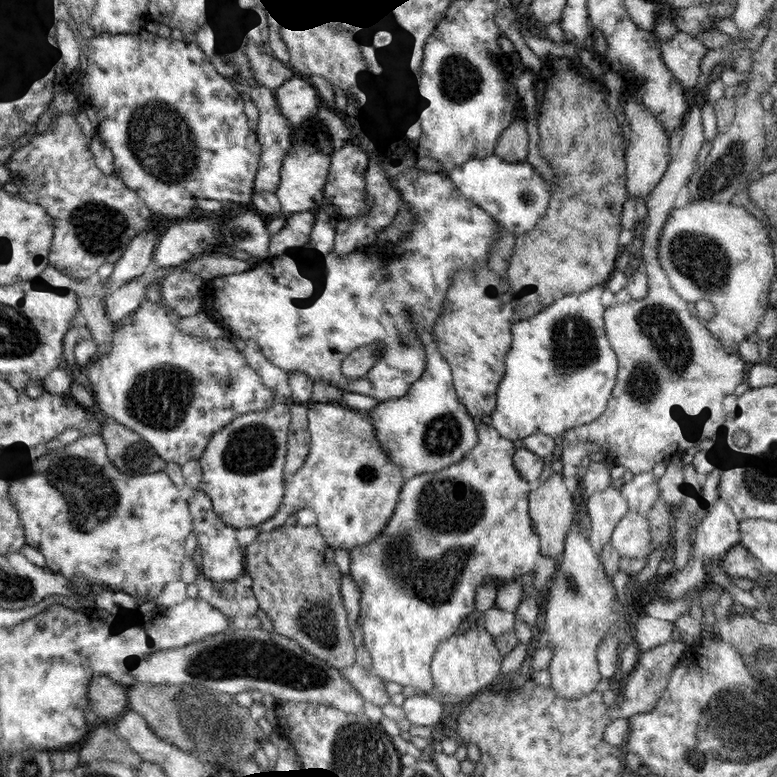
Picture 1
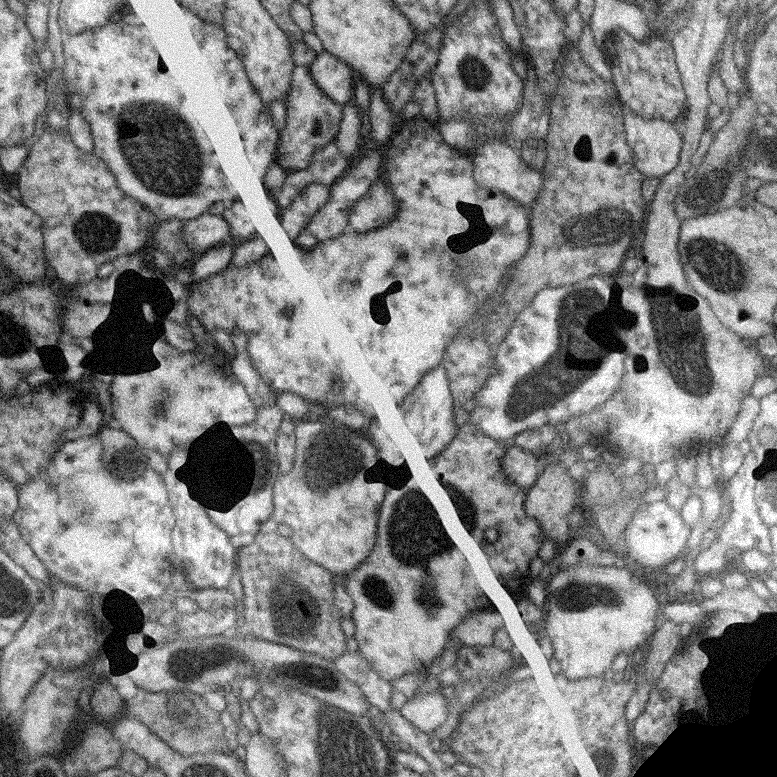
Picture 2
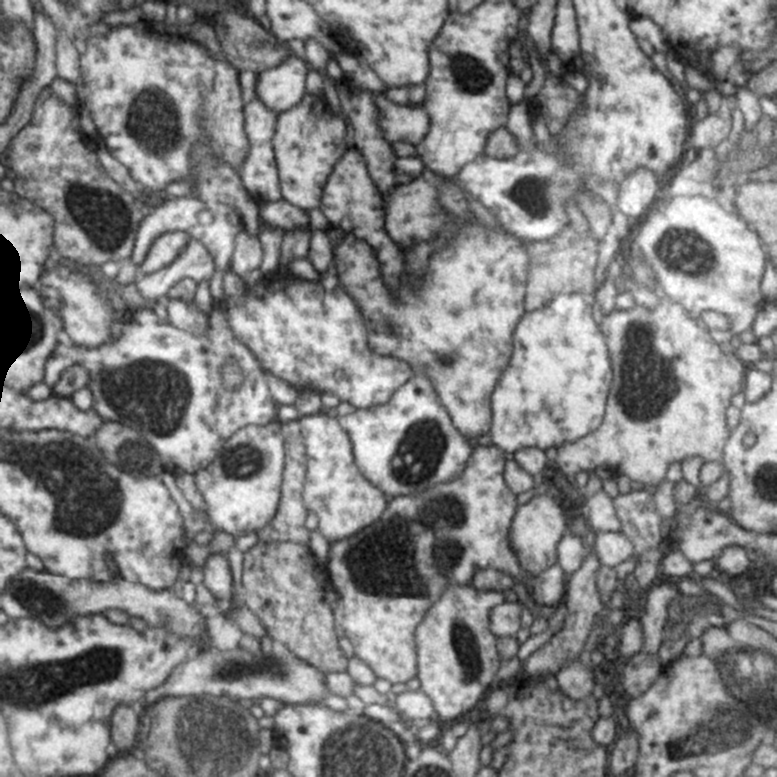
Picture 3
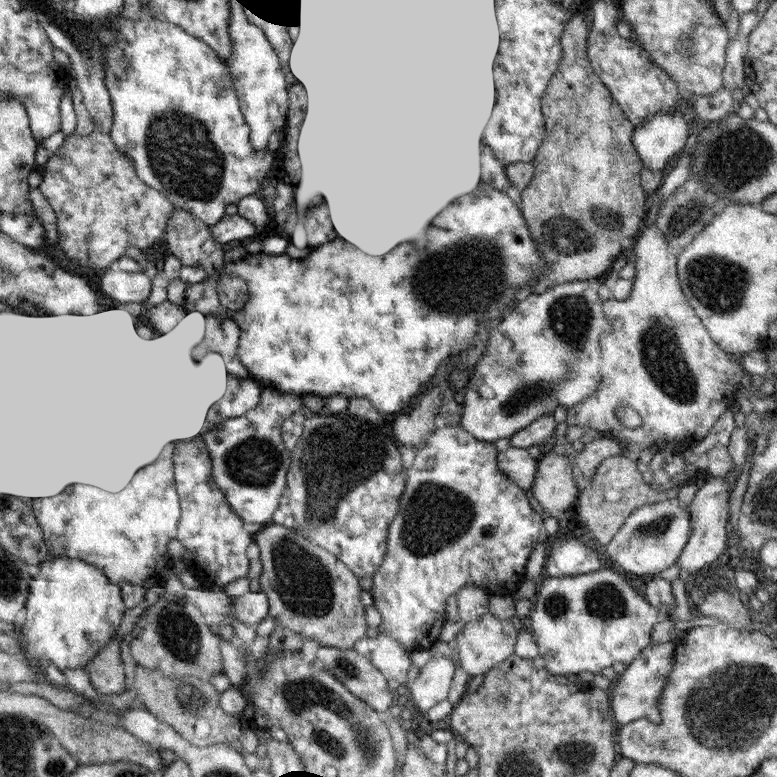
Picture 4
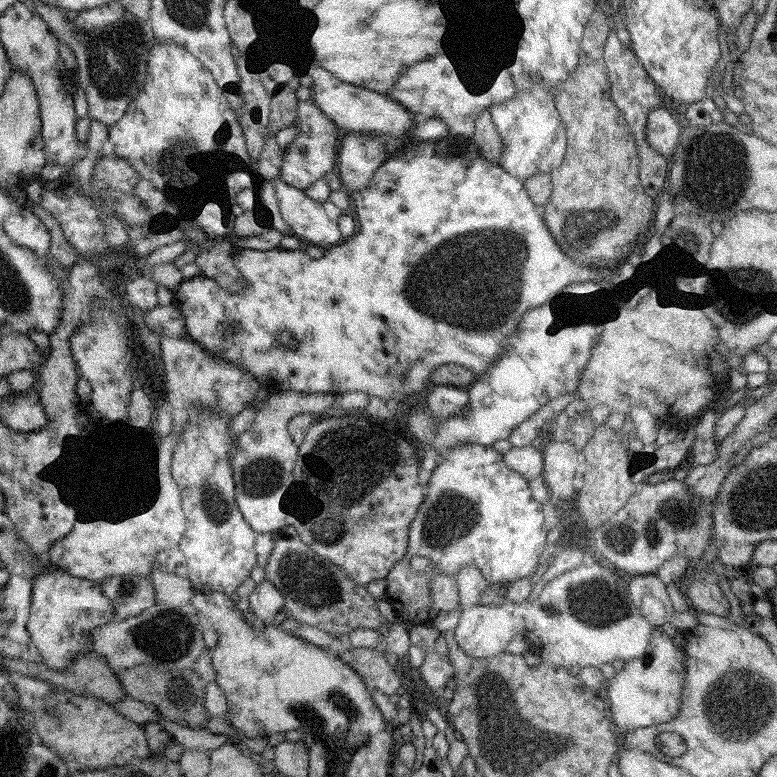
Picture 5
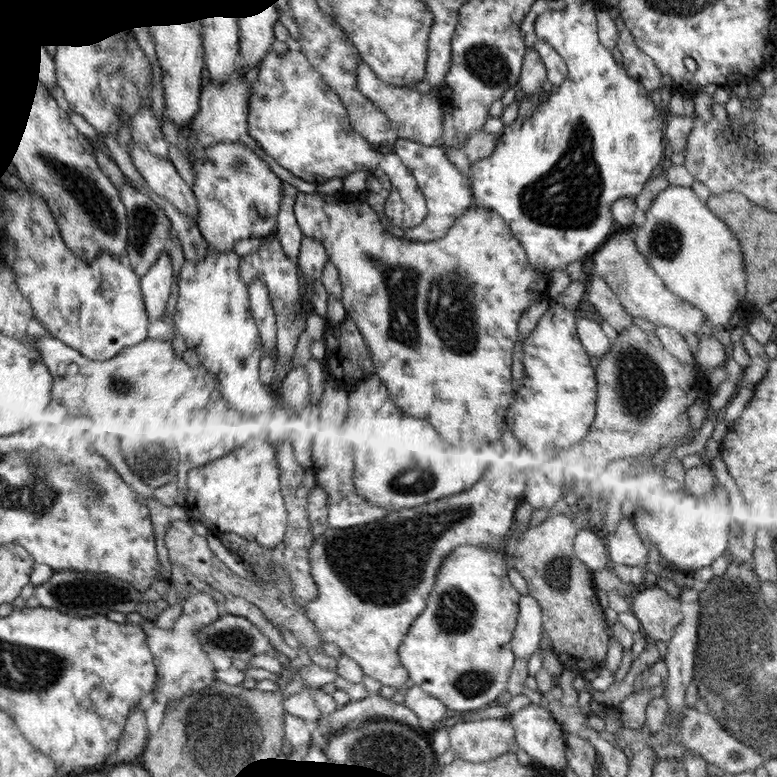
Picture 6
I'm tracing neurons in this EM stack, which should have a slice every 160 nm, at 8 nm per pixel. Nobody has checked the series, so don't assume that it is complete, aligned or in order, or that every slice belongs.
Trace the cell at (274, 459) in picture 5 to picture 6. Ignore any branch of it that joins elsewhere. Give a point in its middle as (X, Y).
(239, 495)

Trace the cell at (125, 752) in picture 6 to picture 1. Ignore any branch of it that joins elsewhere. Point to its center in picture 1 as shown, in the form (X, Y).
(108, 697)

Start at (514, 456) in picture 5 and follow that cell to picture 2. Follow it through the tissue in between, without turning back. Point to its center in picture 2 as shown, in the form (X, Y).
(522, 467)

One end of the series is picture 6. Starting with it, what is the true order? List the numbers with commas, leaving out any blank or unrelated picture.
6, 3, 1, 2, 4, 5

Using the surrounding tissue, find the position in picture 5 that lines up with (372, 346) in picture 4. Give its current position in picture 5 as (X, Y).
(379, 344)

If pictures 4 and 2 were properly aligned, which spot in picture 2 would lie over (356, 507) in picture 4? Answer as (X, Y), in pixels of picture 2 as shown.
(346, 513)

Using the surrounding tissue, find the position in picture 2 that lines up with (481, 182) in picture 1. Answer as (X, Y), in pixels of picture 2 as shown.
(498, 174)

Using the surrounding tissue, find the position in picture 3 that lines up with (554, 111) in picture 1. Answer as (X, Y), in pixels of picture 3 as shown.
(550, 119)

